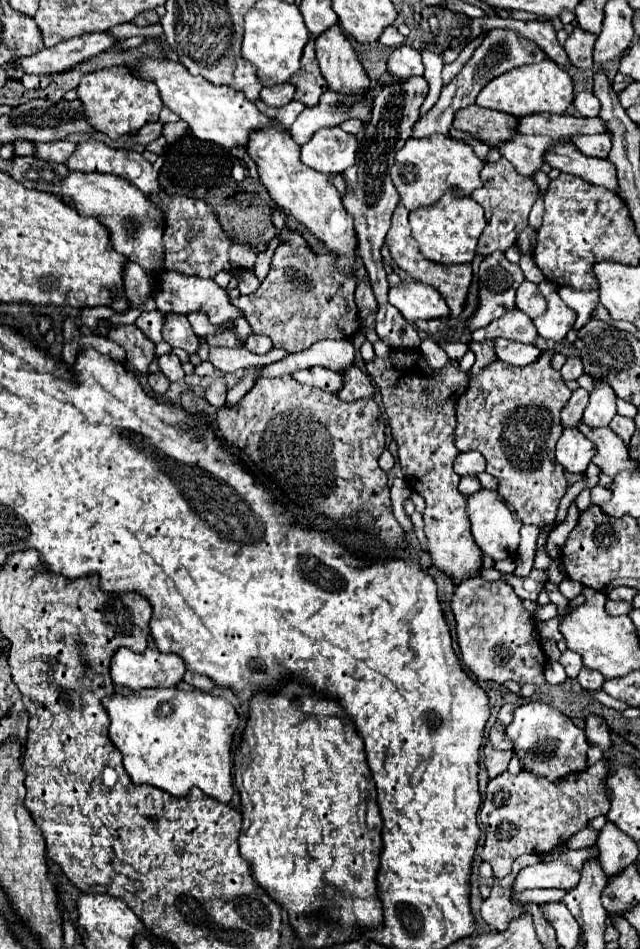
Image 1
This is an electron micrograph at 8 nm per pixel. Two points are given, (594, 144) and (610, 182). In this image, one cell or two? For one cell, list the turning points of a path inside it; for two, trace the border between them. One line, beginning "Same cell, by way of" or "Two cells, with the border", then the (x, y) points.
Two cells, with the border (573, 142), (573, 146), (576, 146), (577, 150), (580, 150), (582, 153), (584, 153), (584, 155), (588, 155), (588, 157), (608, 159)

